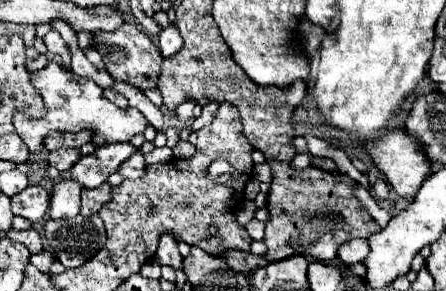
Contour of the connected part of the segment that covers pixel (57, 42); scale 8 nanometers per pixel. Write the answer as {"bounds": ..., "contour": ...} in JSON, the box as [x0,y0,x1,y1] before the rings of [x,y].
{"bounds":[44,30,70,66],"contour":[[[50,30],[50,32],[44,36],[44,42],[46,42],[46,46],[48,46],[48,50],[50,50],[52,54],[60,56],[60,60],[62,60],[66,66],[70,66],[70,46],[64,44],[64,38],[62,38],[58,32]]]}

